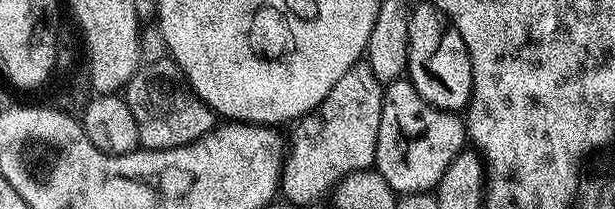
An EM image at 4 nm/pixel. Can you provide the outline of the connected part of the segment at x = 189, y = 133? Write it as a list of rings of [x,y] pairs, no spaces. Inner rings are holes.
[[[166,56],[151,66],[143,65],[124,88],[124,97],[132,116],[136,116],[139,143],[147,150],[186,146],[209,134],[216,125],[214,111],[195,96],[182,70]]]

